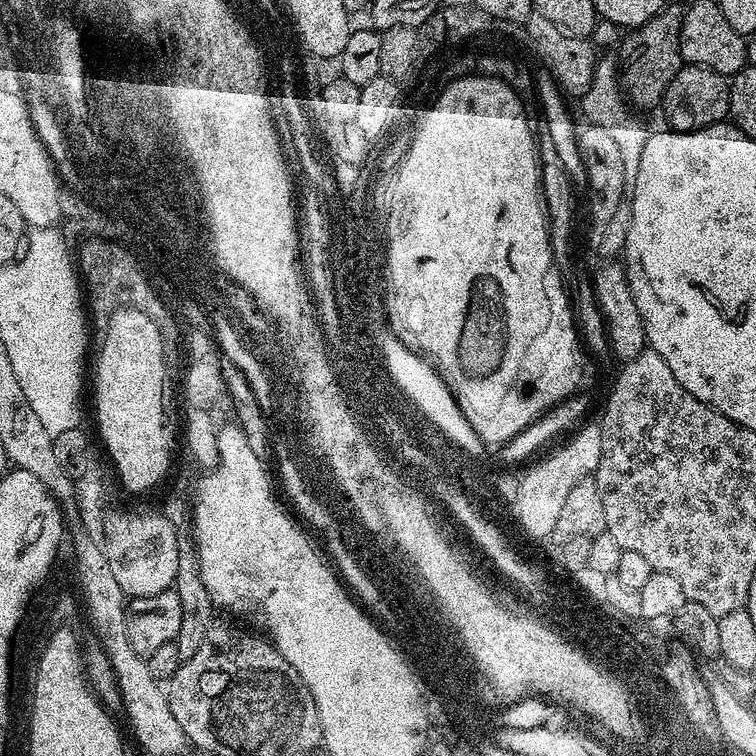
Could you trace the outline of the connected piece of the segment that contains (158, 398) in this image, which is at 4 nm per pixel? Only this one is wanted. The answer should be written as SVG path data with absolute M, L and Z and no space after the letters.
M115 316L112 319L112 332L108 332L108 341L100 344L100 357L96 360L96 420L100 423L100 436L104 439L104 448L108 451L108 456L112 459L112 464L116 467L116 472L120 475L120 480L124 483L124 488L128 492L148 492L164 475L168 472L168 467L172 464L172 428L168 425L168 372L170 365L164 360L164 343L162 334L157 334L156 328L144 320L144 316Z

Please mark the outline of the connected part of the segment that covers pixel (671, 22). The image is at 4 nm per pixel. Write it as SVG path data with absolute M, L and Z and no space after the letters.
M665 3L664 9L654 18L647 20L642 26L631 29L623 37L618 48L619 59L622 63L618 68L620 86L625 97L633 109L652 108L661 103L668 84L680 73L682 61L680 59L680 31L686 8L682 3Z

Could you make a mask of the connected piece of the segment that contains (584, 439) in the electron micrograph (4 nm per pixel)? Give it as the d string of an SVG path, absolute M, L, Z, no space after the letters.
M592 422L585 428L578 429L561 448L554 449L549 456L543 456L532 462L537 464L529 463L529 468L522 472L514 509L517 522L530 535L551 537L556 531L558 513L562 511L570 490L574 490L578 482L589 479L602 458L602 434L599 423Z

